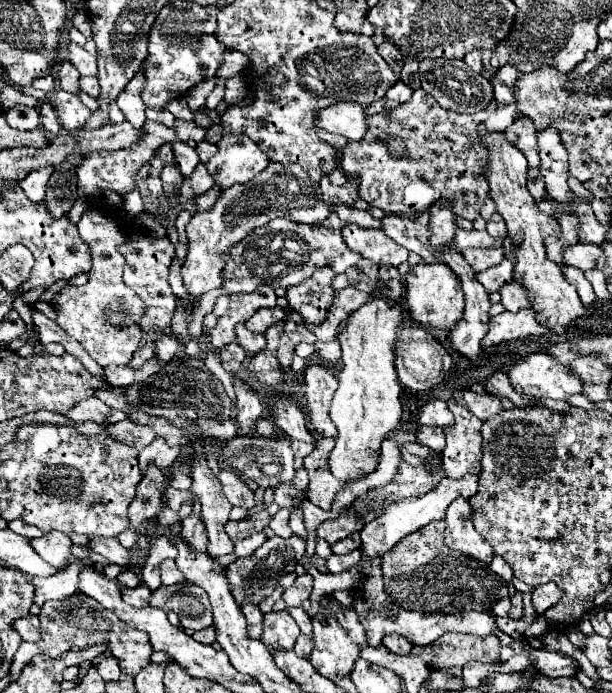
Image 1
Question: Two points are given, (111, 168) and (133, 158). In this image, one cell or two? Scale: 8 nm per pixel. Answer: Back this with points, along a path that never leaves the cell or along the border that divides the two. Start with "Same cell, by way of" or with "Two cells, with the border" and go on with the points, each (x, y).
Same cell, by way of (127, 169)

